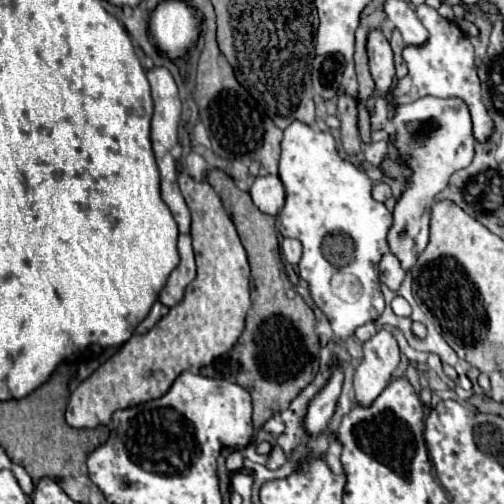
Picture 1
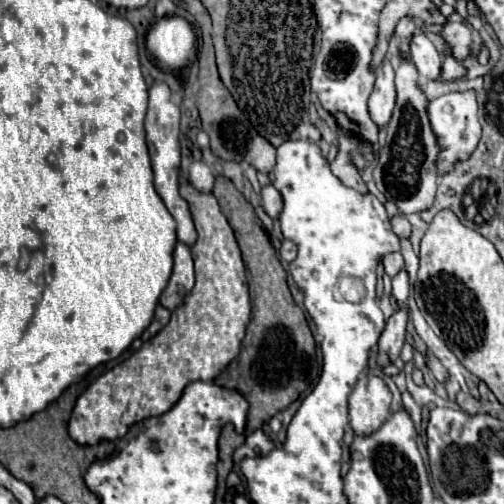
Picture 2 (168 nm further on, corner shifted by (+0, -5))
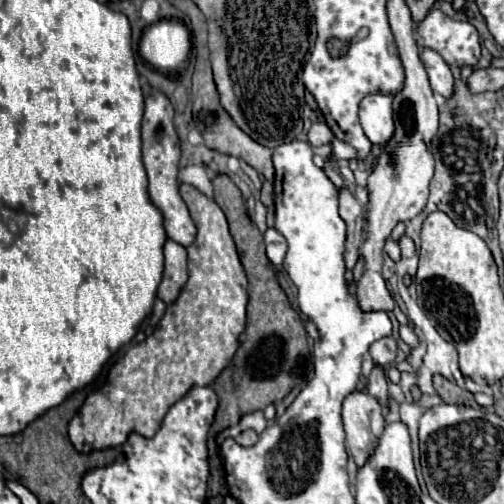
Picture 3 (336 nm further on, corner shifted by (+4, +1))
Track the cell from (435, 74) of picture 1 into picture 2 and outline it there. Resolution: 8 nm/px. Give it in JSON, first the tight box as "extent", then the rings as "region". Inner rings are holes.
{"extent":[439,43,467,81],"region":[[[445,43],[445,57],[441,63],[441,77],[439,79],[441,81],[459,81],[465,75],[467,75],[467,67],[453,57],[451,47]]]}

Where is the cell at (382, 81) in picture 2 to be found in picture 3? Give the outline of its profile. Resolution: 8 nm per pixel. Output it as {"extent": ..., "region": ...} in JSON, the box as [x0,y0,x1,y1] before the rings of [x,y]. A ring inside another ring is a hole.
{"extent":[359,95,395,145],"region":[[[387,95],[365,97],[359,105],[359,121],[365,131],[365,137],[373,145],[385,145],[395,133],[391,97]]]}

